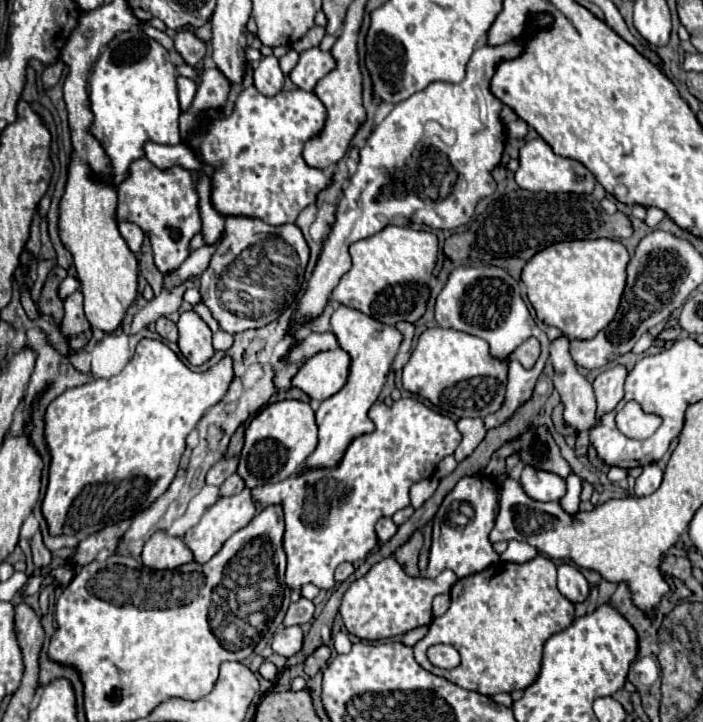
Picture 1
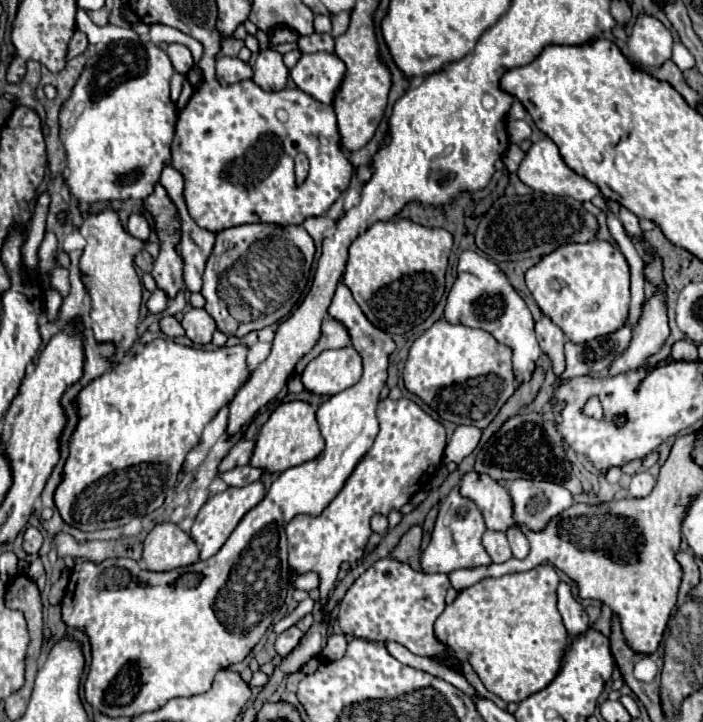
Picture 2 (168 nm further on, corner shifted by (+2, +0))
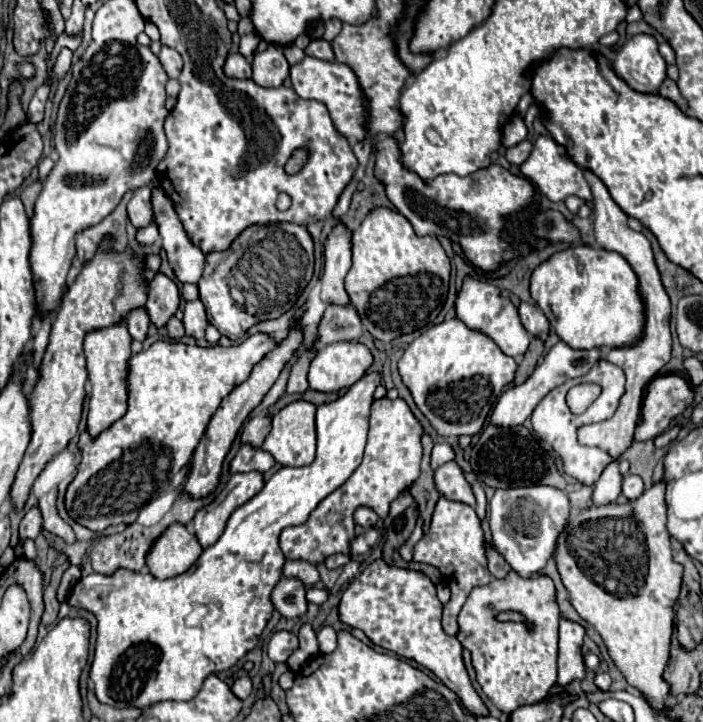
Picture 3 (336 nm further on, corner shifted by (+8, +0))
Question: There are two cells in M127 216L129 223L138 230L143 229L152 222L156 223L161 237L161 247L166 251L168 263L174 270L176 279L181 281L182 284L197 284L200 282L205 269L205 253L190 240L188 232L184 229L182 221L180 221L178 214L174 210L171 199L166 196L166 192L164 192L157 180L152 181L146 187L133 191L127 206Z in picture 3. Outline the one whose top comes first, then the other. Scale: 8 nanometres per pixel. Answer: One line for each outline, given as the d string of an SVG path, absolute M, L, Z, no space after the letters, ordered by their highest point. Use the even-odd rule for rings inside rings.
M157 180L152 181L146 187L135 189L128 202L127 216L129 223L136 229L143 229L153 222L153 212L151 209L151 189L159 184Z
M156 184L151 189L151 209L153 212L153 222L158 227L159 235L161 237L160 244L164 251L166 251L168 263L174 270L174 275L182 284L197 284L200 282L203 271L205 269L205 253L194 245L188 232L184 229L182 221L178 218L178 214L174 210L174 205L162 186Z

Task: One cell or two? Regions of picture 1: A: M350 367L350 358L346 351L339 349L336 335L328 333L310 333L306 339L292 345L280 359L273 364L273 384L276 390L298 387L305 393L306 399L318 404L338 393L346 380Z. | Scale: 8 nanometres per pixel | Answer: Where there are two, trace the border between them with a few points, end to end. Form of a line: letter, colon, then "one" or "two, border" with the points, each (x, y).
A: two, border (338, 348), (316, 352), (291, 377), (291, 385)

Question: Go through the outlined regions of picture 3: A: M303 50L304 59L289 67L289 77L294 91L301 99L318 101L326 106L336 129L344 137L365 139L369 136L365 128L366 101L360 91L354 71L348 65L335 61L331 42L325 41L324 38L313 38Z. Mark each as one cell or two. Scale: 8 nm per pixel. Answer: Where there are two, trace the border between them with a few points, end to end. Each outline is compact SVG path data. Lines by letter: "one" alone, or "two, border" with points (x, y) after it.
A: two, border (305, 56), (320, 58), (334, 60)

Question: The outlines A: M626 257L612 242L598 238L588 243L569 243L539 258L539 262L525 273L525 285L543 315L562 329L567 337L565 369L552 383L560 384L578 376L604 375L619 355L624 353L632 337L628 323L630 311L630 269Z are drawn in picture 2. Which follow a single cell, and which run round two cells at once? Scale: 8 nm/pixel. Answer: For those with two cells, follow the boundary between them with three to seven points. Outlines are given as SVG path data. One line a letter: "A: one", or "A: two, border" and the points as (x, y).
A: two, border (627, 322), (612, 332), (597, 336), (587, 342), (576, 343), (567, 340)

